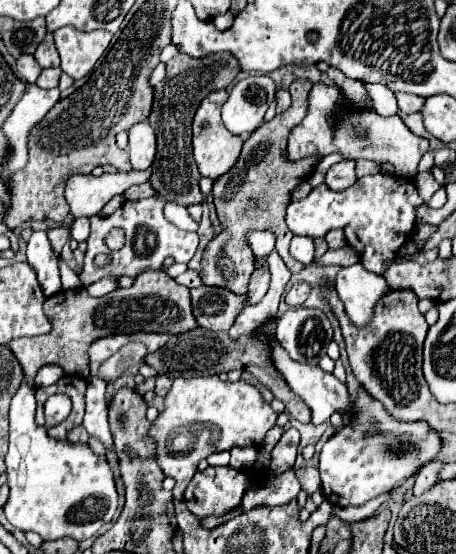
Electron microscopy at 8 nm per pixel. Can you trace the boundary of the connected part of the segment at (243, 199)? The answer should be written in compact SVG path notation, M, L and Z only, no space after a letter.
M295 79L289 87L289 93L293 97L291 107L283 115L273 117L269 123L263 123L257 131L253 131L243 145L237 165L215 181L213 199L223 231L215 237L215 241L207 245L207 251L203 255L203 269L201 269L203 285L225 287L239 295L247 293L247 281L253 273L253 263L251 263L251 249L245 245L245 233L251 230L273 232L276 237L275 249L288 269L291 272L300 272L303 269L303 264L294 260L289 253L293 233L285 225L285 209L291 201L291 191L305 181L303 177L313 175L321 159L313 157L307 159L307 163L289 163L283 157L283 151L287 147L287 137L291 129L299 125L299 121L303 121L303 117L307 115L307 97L311 85L313 83L309 79Z

